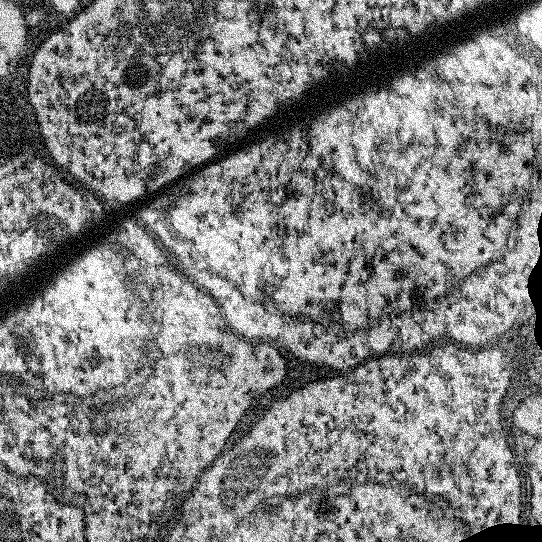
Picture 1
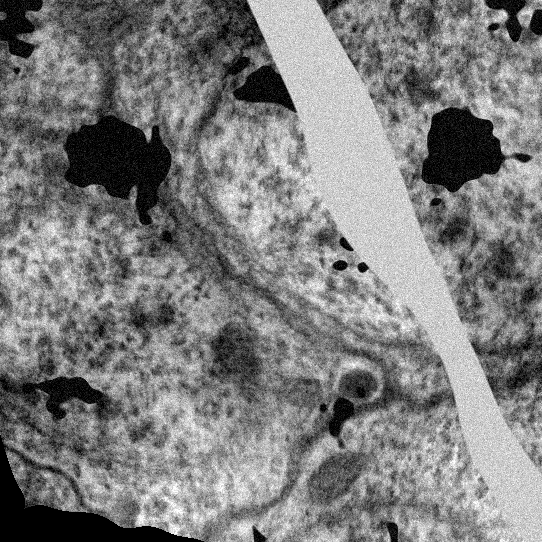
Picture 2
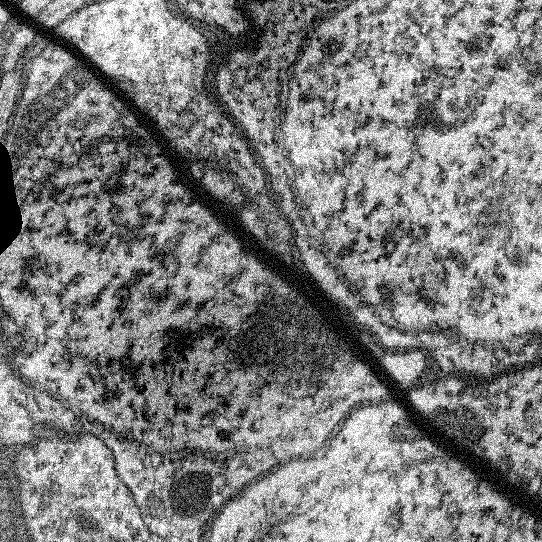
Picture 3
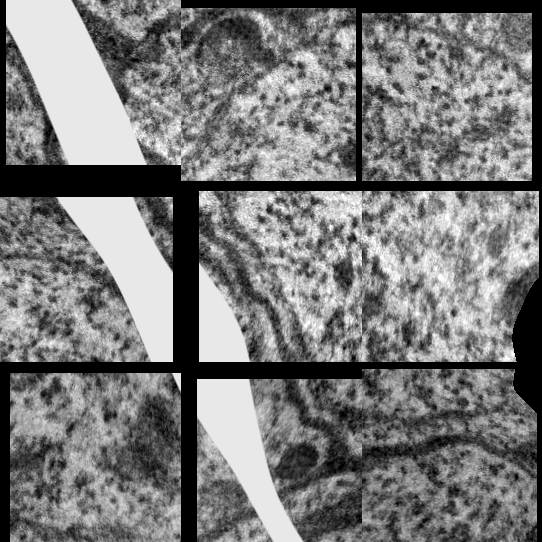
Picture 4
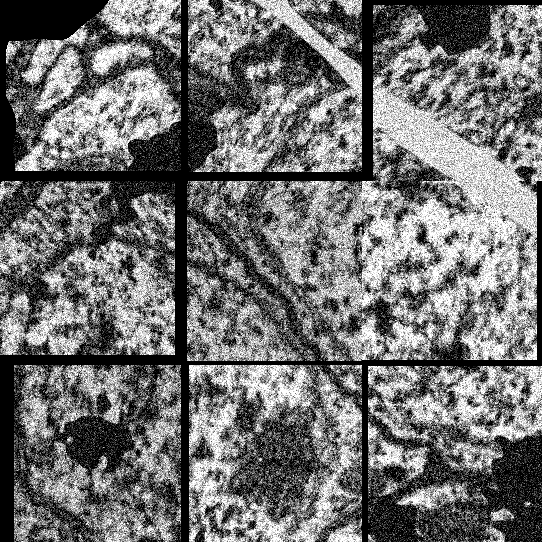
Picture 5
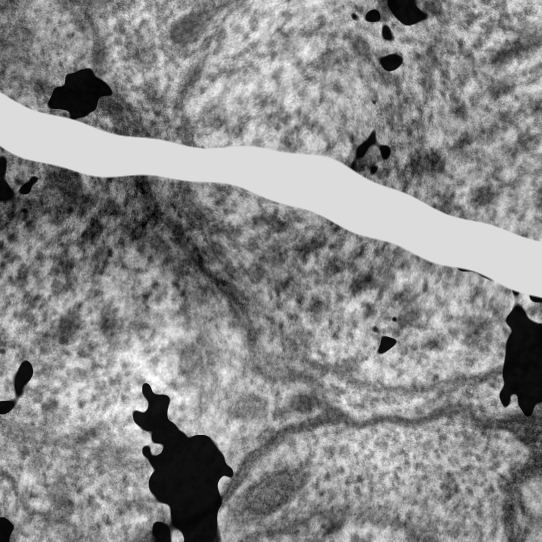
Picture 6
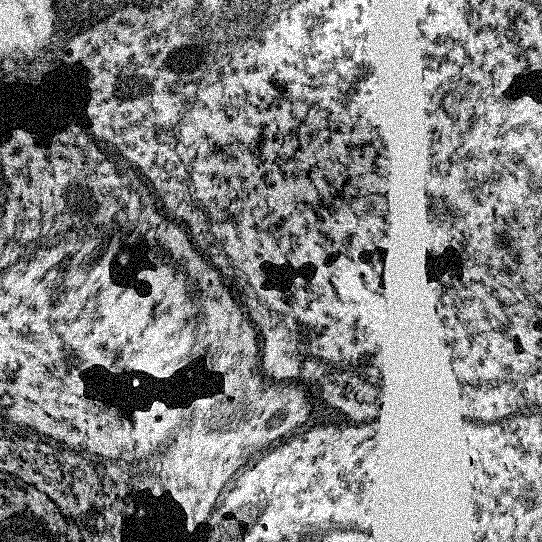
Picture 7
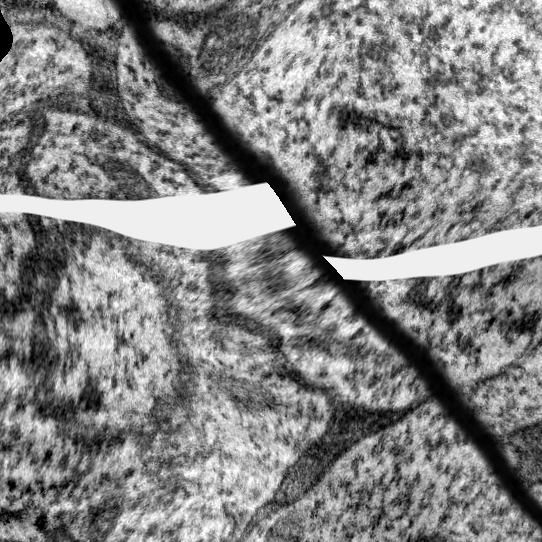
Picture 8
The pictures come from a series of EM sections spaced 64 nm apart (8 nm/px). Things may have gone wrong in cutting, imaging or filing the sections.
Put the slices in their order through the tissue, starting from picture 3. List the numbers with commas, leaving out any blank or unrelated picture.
3, 5, 4, 2, 6, 7, 1, 8

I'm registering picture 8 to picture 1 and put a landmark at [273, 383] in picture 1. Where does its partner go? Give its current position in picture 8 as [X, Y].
[324, 435]

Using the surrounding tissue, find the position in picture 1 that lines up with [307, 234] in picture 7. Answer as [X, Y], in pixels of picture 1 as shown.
[268, 187]

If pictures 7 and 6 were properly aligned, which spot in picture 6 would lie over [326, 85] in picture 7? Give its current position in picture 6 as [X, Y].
[349, 8]

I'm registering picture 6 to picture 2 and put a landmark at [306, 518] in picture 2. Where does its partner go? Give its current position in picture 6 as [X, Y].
[242, 528]

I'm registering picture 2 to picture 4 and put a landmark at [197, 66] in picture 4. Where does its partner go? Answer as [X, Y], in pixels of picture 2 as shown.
[215, 11]

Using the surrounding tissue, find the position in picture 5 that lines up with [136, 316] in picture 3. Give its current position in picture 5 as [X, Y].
[139, 432]

